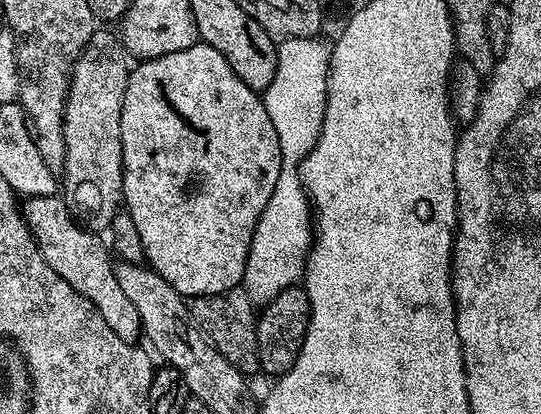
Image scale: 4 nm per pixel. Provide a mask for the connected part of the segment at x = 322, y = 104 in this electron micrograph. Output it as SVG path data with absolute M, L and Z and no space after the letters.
M286 38L276 47L278 68L274 80L262 92L264 107L270 116L270 124L274 124L274 132L278 132L278 144L282 152L284 166L280 169L278 184L274 184L274 192L270 200L266 200L266 208L262 208L262 216L254 228L254 236L250 244L250 252L246 260L246 272L242 289L249 294L253 303L267 304L273 302L283 290L297 285L304 276L304 264L308 260L308 252L312 248L314 237L314 211L308 194L300 179L300 165L304 157L311 152L318 136L322 132L322 120L328 103L328 61L332 59L329 43L314 38Z

